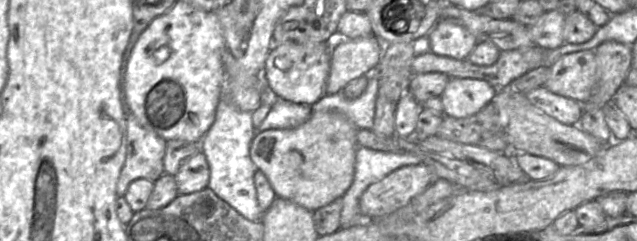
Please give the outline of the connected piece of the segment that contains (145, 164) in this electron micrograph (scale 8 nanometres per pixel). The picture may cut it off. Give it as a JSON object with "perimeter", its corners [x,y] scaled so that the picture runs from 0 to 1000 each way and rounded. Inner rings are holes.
{"perimeter":[[[199,461],[199,639],[185,759],[185,817],[195,813],[204,759],[217,739],[243,755],[257,722],[262,585],[224,527]]]}

